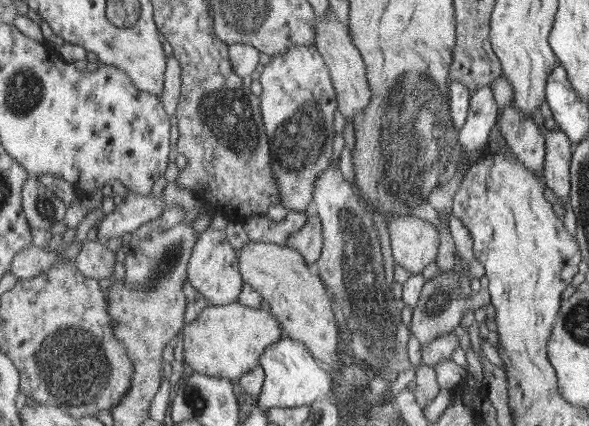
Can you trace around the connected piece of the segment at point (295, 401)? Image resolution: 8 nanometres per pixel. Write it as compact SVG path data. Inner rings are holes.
M282 337L265 349L260 357L259 365L264 371L264 385L257 398L257 405L264 409L311 407L315 401L323 400L333 393L333 372L313 357L311 350L304 342Z

